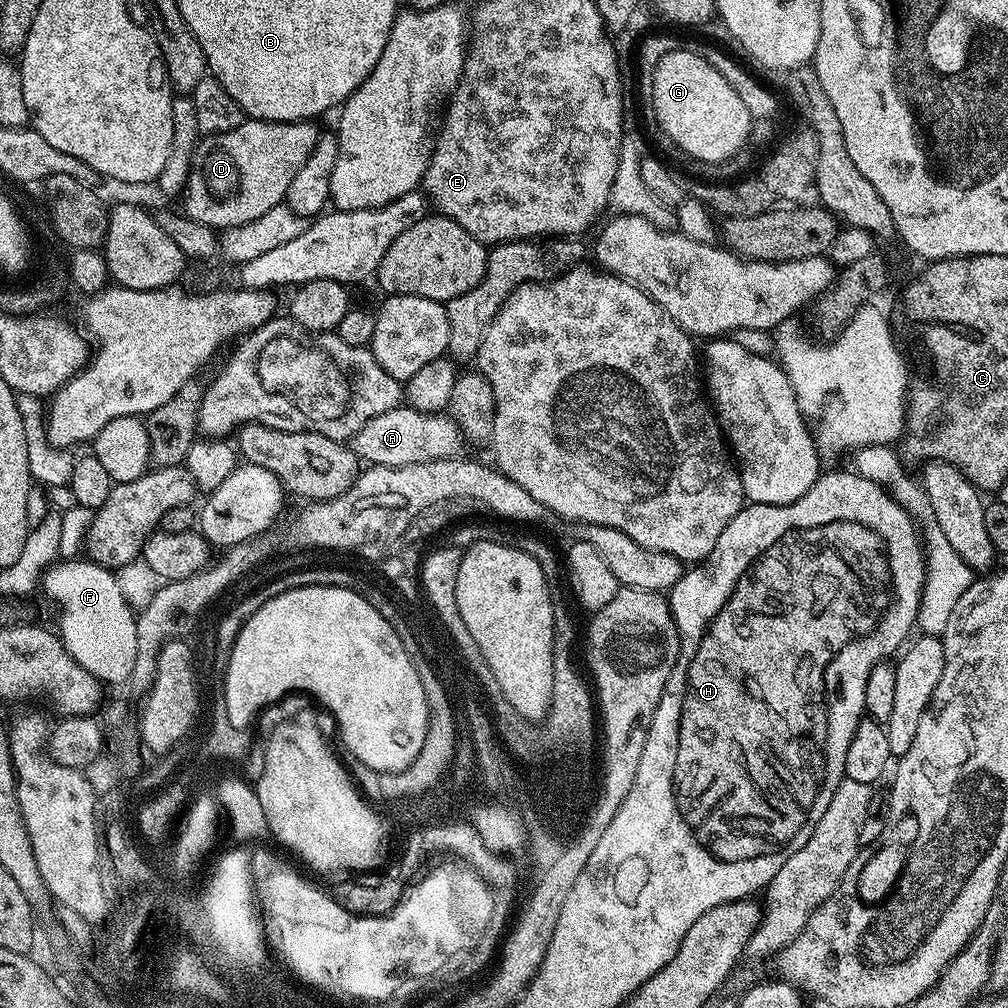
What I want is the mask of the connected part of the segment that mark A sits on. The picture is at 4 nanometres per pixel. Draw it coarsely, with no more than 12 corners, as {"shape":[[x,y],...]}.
{"shape":[[401,406],[366,422],[350,447],[397,468],[459,457],[444,412]]}

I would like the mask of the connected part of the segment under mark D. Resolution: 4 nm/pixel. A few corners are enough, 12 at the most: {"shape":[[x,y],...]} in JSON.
{"shape":[[248,118],[197,140],[183,215],[217,230],[283,205],[320,141]]}

